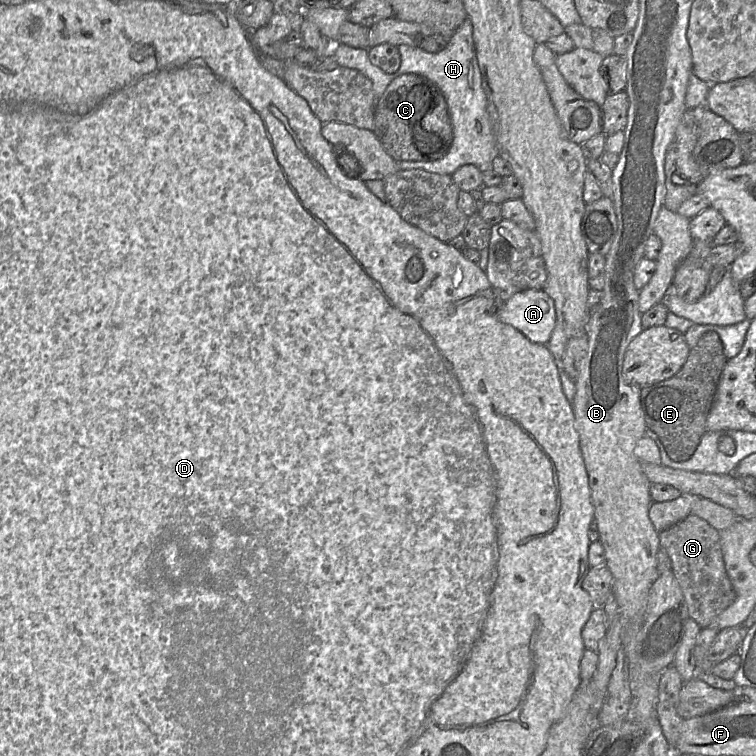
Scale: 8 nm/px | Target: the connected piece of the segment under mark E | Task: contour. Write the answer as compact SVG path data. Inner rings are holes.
M714 331L703 334L692 348L681 369L671 378L641 387L640 402L644 422L660 439L668 456L686 462L694 454L706 431L706 420L712 406L722 370L728 358Z

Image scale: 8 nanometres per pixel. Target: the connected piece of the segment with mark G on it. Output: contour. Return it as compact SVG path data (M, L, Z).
M691 513L660 532L659 543L671 559L671 571L679 582L690 617L701 629L710 627L736 598L725 570L719 531Z

